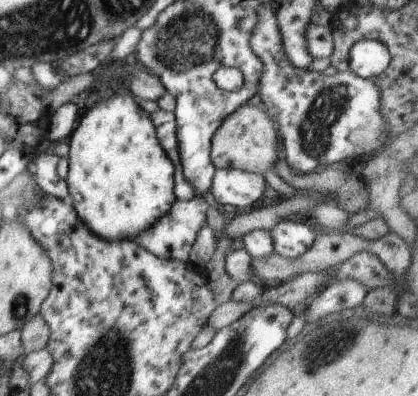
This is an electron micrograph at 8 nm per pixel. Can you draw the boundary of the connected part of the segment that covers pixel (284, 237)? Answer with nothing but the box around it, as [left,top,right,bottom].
[270,220,316,259]

